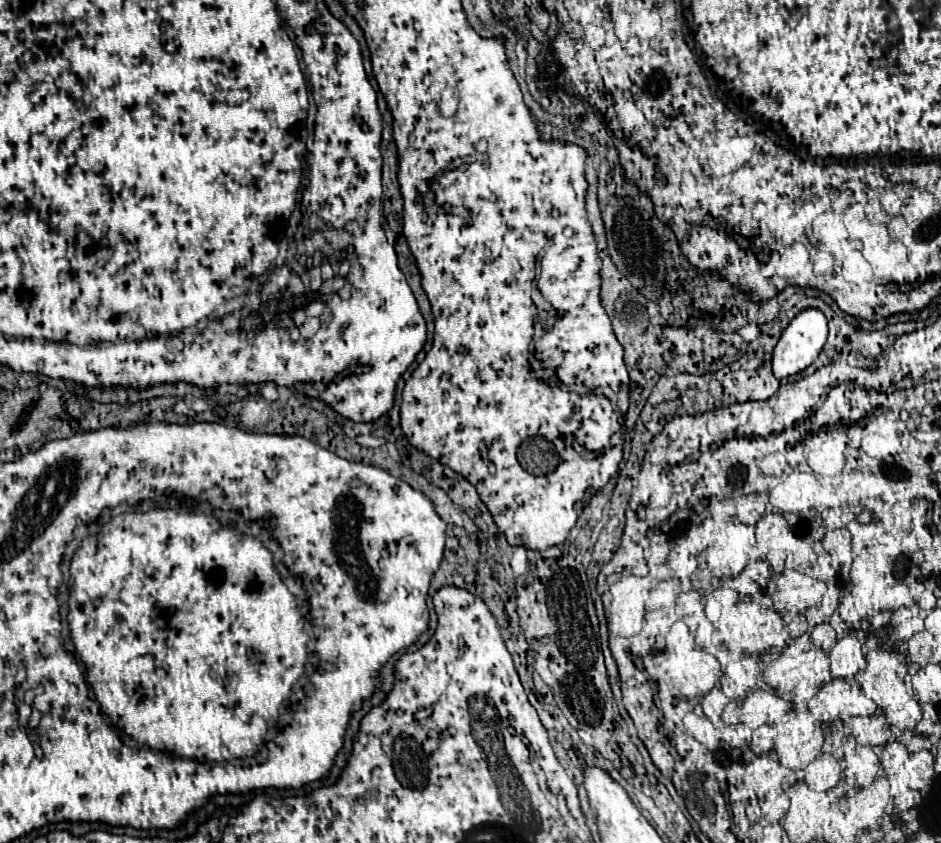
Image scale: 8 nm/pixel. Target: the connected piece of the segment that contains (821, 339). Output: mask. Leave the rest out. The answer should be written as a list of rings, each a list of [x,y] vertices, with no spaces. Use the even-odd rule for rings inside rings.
[[[803,310],[783,330],[773,352],[773,376],[787,378],[815,362],[827,340],[827,318],[819,310]]]

